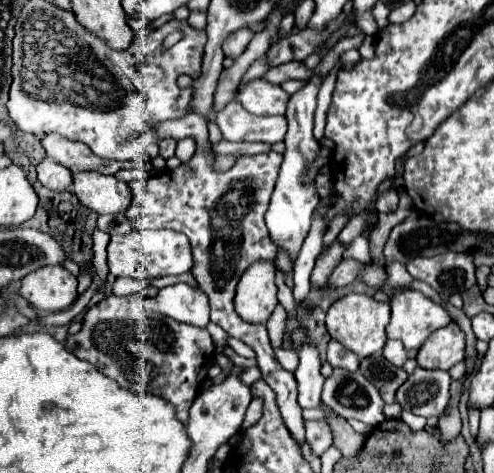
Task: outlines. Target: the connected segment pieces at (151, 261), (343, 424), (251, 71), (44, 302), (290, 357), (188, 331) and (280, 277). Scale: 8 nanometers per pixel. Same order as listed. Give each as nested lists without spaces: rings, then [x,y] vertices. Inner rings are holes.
[[[131,230],[129,234],[111,236],[111,242],[107,246],[109,254],[109,272],[113,276],[129,276],[135,280],[147,280],[147,278],[159,278],[169,274],[181,274],[189,272],[193,266],[191,246],[185,234],[173,232],[173,230]]]
[[[325,404],[319,406],[319,410],[325,412],[325,422],[333,430],[333,444],[343,452],[343,456],[355,456],[363,448],[363,436],[357,434],[345,418],[341,418],[337,412],[329,410]]]
[[[265,56],[257,59],[247,70],[247,72],[243,75],[241,82],[245,84],[245,82],[249,82],[249,80],[262,77],[270,67],[267,64]]]
[[[43,266],[21,280],[21,296],[41,312],[59,312],[77,300],[77,278],[63,266]]]
[[[279,348],[277,352],[275,352],[275,356],[277,356],[277,360],[279,360],[279,364],[285,368],[285,370],[289,370],[289,372],[295,372],[293,368],[297,366],[297,352],[293,352],[291,348]]]
[[[139,294],[125,298],[109,296],[91,306],[85,314],[83,328],[67,336],[65,348],[77,358],[91,362],[121,388],[163,398],[175,408],[175,418],[183,426],[187,426],[189,406],[215,362],[215,346],[207,328],[189,326],[161,314],[147,314]]]
[[[275,268],[275,284],[278,287],[277,298],[285,308],[287,316],[297,318],[297,307],[294,302],[292,289],[285,284],[285,274],[279,268]]]

